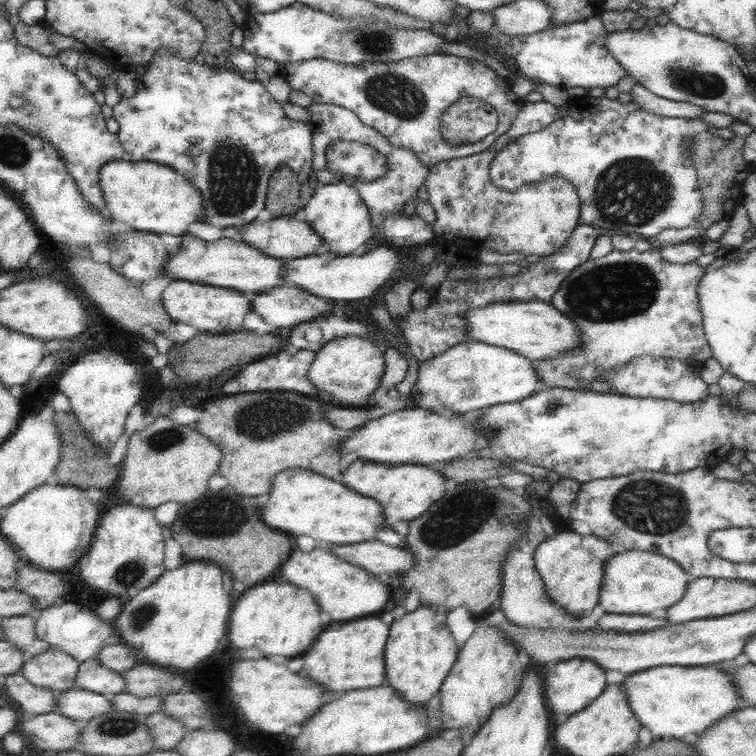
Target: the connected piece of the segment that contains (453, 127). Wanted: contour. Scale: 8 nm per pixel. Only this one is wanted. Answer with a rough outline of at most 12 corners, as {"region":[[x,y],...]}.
{"region":[[463,96],[441,114],[441,138],[471,146],[497,128],[485,100]]}

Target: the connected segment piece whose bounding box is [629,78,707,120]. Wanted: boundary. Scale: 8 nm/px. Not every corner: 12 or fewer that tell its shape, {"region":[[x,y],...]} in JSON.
{"region":[[631,80],[631,104],[657,118],[695,120],[707,114],[657,98]]}

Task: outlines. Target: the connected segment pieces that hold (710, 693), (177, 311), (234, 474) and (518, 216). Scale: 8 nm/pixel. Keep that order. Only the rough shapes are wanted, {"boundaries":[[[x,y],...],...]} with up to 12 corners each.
{"boundaries":[[[721,666],[623,678],[659,740],[691,740],[737,710]],[[175,280],[165,314],[203,334],[239,330],[251,302],[227,288]],[[235,394],[193,428],[245,498],[301,468],[339,478],[321,398]],[[521,102],[485,152],[431,166],[433,234],[545,258],[579,226],[559,176],[505,192],[489,164],[505,144],[559,120]]]}

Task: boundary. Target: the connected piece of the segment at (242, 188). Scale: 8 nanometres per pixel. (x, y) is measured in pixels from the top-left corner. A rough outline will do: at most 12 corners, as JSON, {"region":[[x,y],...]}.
{"region":[[159,48],[113,108],[125,160],[245,228],[313,138],[255,78]]}

